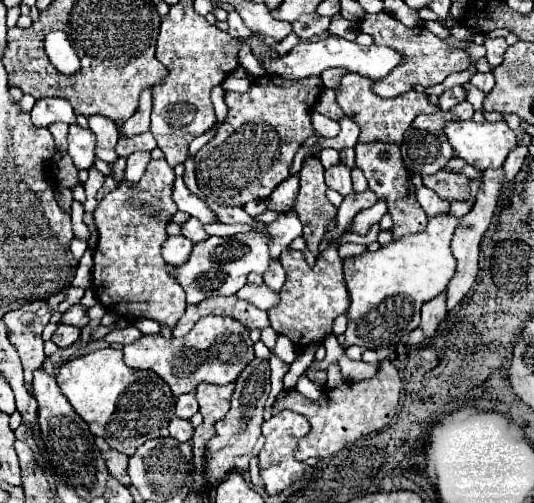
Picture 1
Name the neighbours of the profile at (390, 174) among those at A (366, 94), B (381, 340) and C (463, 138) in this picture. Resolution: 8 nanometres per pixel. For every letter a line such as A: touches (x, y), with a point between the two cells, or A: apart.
A: touches (379, 141)
B: touches (415, 232)
C: apart

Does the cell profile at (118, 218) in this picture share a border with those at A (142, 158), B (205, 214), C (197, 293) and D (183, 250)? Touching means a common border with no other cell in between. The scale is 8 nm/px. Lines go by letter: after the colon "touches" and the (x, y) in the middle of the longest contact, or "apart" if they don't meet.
A: touches (141, 176)
B: touches (171, 195)
C: touches (180, 286)
D: touches (161, 252)

